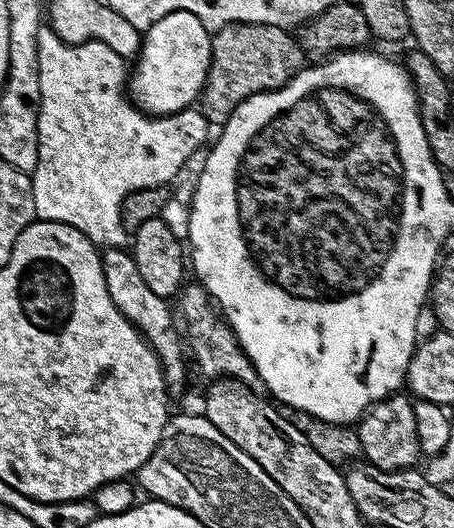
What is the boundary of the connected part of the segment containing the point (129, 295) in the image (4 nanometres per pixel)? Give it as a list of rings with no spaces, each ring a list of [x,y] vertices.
[[[108,247],[102,253],[102,271],[110,299],[117,305],[122,315],[133,323],[154,350],[163,368],[163,379],[168,393],[175,396],[182,392],[187,380],[187,356],[174,313],[169,310],[170,303],[155,292],[150,291],[137,269],[135,258],[122,247]]]

